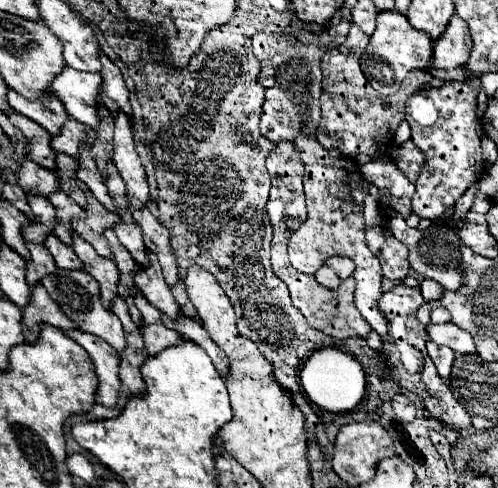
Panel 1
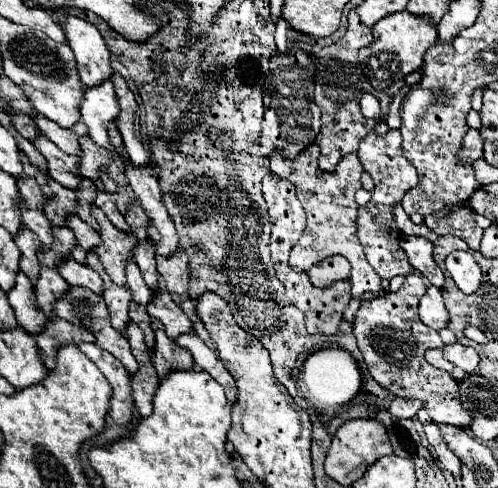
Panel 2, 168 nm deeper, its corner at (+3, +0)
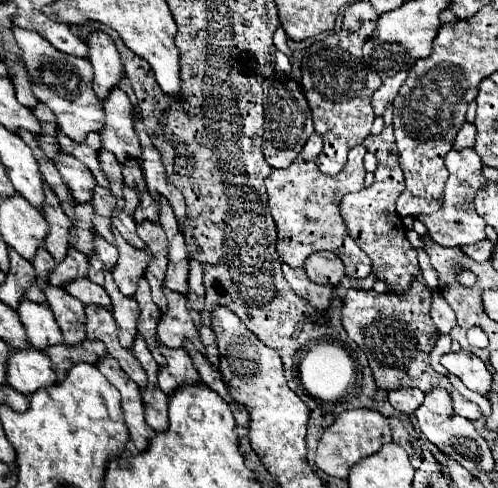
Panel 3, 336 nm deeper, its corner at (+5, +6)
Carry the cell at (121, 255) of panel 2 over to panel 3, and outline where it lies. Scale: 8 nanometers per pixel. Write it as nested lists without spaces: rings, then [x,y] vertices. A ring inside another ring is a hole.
[[[113,233],[115,235],[115,247],[119,251],[119,259],[115,263],[115,267],[111,269],[113,279],[119,287],[119,291],[127,297],[135,295],[137,289],[137,281],[139,277],[143,277],[143,271],[151,259],[151,253],[147,249],[135,249],[131,247],[121,233]]]

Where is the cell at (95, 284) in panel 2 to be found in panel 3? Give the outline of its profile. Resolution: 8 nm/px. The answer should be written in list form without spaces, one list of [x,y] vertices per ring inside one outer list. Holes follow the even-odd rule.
[[[79,277],[79,281],[71,281],[71,285],[65,285],[65,289],[81,303],[97,303],[105,309],[111,309],[111,299],[107,291],[101,285],[93,283],[89,277]]]

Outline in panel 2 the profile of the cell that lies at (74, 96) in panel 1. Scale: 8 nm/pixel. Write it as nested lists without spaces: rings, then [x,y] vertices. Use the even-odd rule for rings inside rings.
[[[111,81],[101,83],[101,87],[85,87],[85,99],[81,105],[81,121],[89,127],[89,137],[99,145],[109,149],[107,125],[117,119],[119,103]]]

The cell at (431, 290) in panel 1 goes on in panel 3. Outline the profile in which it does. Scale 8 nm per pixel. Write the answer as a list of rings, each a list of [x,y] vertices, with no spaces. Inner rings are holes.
[[[433,291],[433,301],[431,301],[429,315],[431,315],[433,323],[437,325],[439,333],[449,333],[451,327],[455,325],[455,311],[447,305],[447,301],[443,299],[443,295],[439,291]]]

